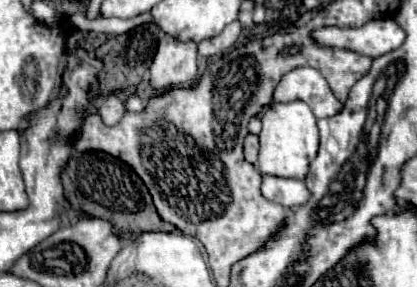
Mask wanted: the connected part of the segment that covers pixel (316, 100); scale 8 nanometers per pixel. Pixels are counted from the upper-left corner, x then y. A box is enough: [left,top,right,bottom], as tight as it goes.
[274,66,342,118]

